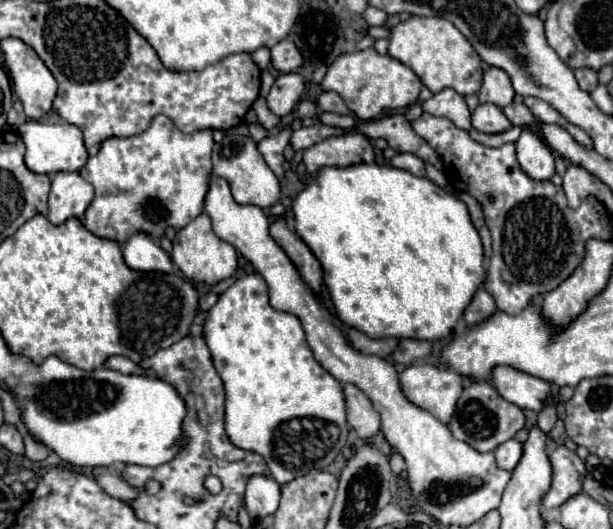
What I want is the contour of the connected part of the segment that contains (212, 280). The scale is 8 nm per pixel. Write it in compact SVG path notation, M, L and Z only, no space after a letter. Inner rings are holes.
M200 214L194 218L188 226L176 232L176 238L172 242L172 262L182 270L182 274L192 282L204 282L204 284L218 284L224 278L234 276L238 266L238 254L232 244L220 240L214 230L210 216Z

